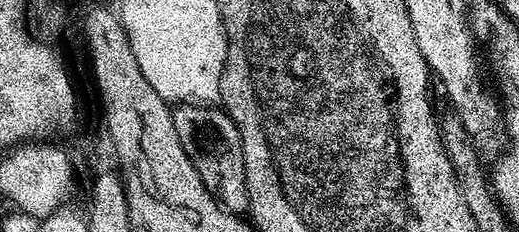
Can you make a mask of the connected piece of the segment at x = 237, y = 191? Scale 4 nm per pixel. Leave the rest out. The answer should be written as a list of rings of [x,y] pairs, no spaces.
[[[180,104],[172,110],[170,130],[176,133],[179,149],[190,156],[202,184],[212,197],[231,214],[243,215],[248,209],[246,172],[242,160],[242,140],[231,116],[212,104]]]

